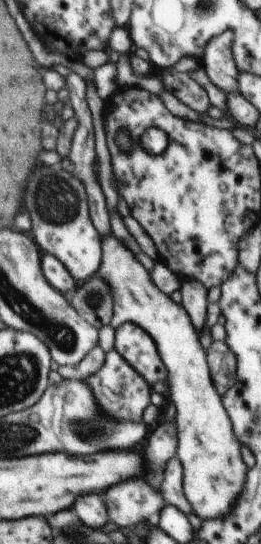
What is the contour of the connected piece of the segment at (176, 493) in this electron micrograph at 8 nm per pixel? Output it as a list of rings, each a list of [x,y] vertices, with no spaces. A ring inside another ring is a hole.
[[[173,457],[163,473],[163,483],[160,487],[161,495],[167,504],[175,506],[186,516],[193,513],[191,504],[187,501],[183,491],[183,469],[177,457]]]

